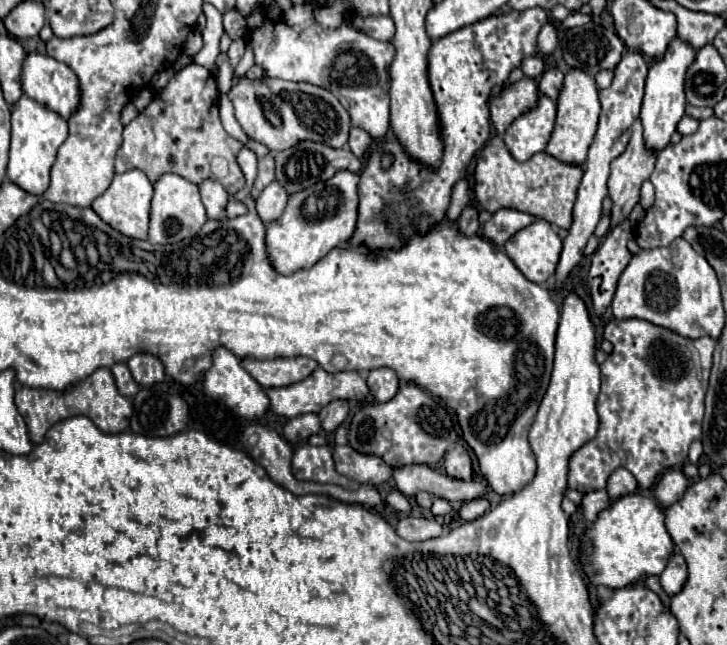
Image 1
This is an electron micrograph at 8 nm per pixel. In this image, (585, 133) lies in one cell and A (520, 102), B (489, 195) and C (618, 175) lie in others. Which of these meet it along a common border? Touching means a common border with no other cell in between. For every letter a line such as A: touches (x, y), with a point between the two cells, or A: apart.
A: apart
B: touches (561, 160)
C: apart

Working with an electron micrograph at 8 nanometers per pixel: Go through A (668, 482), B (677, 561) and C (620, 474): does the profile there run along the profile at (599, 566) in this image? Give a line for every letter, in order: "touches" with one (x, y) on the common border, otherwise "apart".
A: touches (657, 502)
B: touches (667, 562)
C: touches (624, 495)

